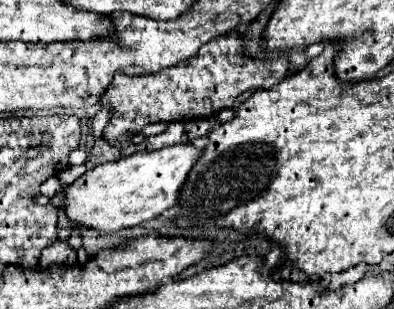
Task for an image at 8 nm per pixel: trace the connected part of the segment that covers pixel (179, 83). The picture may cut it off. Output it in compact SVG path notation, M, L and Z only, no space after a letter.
M232 30L220 40L212 40L200 48L196 58L188 58L172 68L164 68L148 76L124 76L116 74L112 84L102 96L102 106L114 114L106 124L102 136L110 142L130 142L134 134L140 134L144 126L156 122L188 122L192 118L210 118L224 108L232 108L234 100L244 92L268 90L288 74L288 62L252 60L238 50L244 46L244 38L238 30Z

